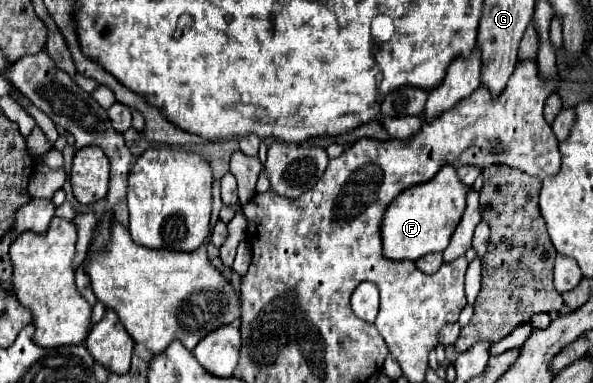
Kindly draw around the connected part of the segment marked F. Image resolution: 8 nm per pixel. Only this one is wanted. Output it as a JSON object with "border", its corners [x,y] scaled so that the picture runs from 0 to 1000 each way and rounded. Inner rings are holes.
{"border":[[[750,426],[740,452],[703,488],[683,493],[663,530],[659,546],[653,546],[646,567],[646,655],[656,676],[693,676],[703,681],[707,671],[730,661],[730,655],[750,655],[757,640],[757,624],[777,577],[784,556],[784,520],[794,493],[809,499],[815,486],[811,457],[798,483],[777,478],[771,441]]]}

